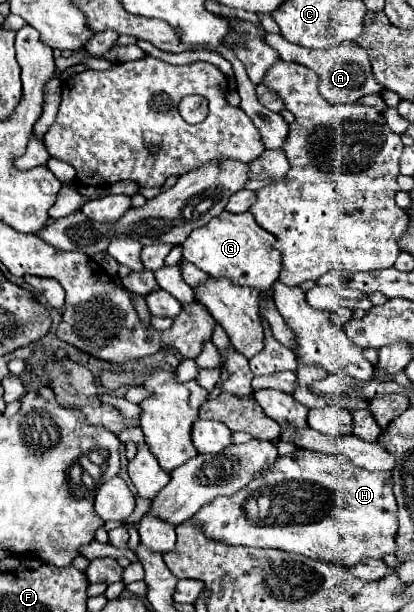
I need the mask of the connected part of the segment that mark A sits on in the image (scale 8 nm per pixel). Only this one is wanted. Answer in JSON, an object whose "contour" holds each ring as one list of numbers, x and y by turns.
{"contour":[[266,34,266,42,274,50,278,50,282,60,296,62,296,64,302,64,302,66,314,70,320,78,320,94,324,98,328,98,330,102,336,102,336,104,350,102,352,104,352,102,358,102,358,98,362,98,364,94,378,94,378,92,384,90,372,76,372,66,368,64,366,50,352,44,352,42,342,42,338,46,326,48,326,50,312,50,312,48,306,48,306,46,292,44,280,34]]}

